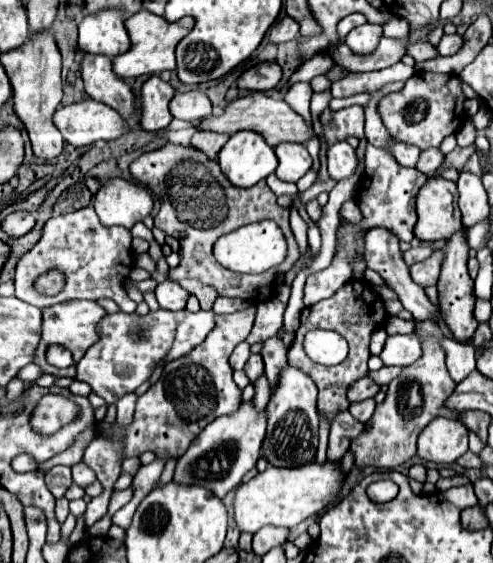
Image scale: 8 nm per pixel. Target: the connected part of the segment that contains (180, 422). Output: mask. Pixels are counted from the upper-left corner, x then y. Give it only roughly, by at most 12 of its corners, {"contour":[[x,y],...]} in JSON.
{"contour":[[255,307],[215,315],[137,399],[125,457],[181,457],[237,411],[229,355]]}

